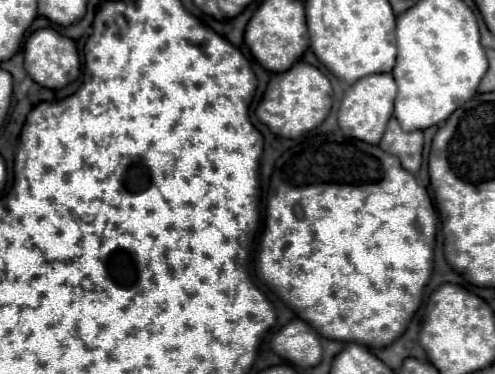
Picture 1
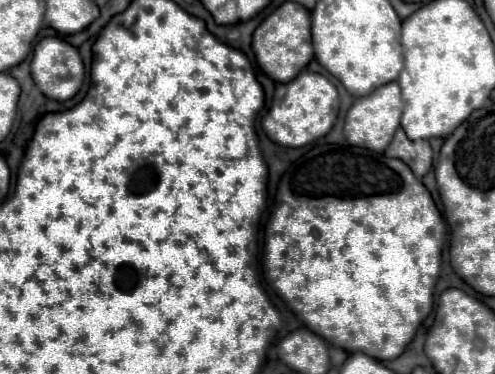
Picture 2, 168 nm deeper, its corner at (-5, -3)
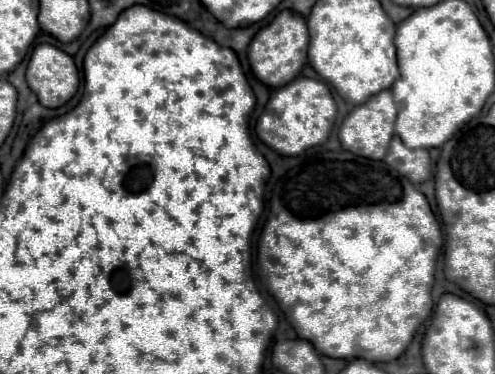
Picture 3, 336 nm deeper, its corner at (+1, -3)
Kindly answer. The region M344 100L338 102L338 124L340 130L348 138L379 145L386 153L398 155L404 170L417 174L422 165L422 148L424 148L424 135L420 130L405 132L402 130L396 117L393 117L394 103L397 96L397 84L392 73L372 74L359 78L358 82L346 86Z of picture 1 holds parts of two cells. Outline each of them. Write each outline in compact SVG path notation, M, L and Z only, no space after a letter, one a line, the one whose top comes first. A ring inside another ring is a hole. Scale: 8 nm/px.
M392 73L372 74L365 78L359 78L358 82L346 86L344 100L338 102L338 124L340 130L348 138L358 141L379 145L387 128L390 117L393 117L394 103L397 96L397 84Z
M390 117L379 148L385 150L386 153L398 155L404 170L416 175L423 163L424 135L422 133L420 130L405 132L396 117Z

